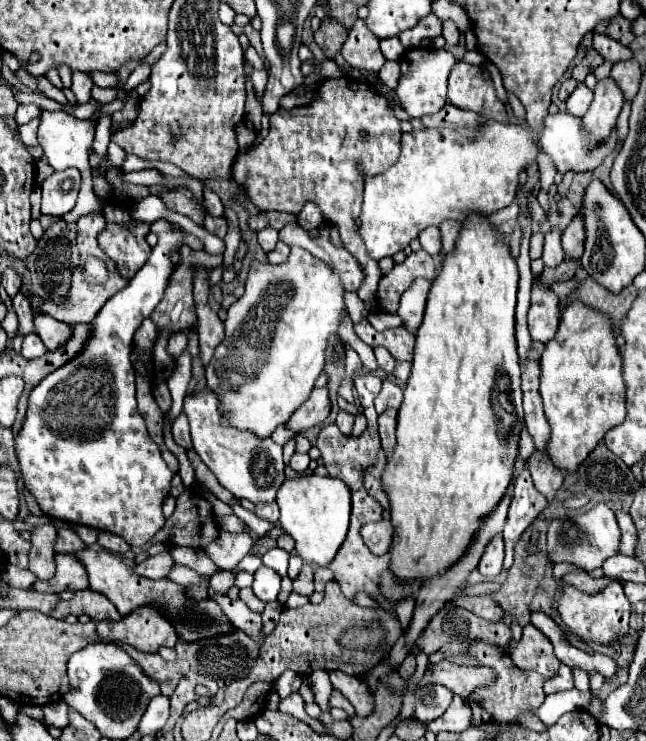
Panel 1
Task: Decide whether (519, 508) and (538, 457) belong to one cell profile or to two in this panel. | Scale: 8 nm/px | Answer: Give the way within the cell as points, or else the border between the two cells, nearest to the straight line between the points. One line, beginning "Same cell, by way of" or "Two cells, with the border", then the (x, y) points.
Two cells, with the border (524, 464), (528, 465), (535, 488), (541, 494), (544, 494), (548, 501)

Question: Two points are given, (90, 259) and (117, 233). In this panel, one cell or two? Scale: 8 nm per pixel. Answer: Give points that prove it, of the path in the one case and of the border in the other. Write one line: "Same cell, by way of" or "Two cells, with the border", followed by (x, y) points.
Two cells, with the border (106, 222), (106, 226), (97, 236), (99, 246), (115, 262), (116, 273), (119, 273), (119, 276), (128, 281)

